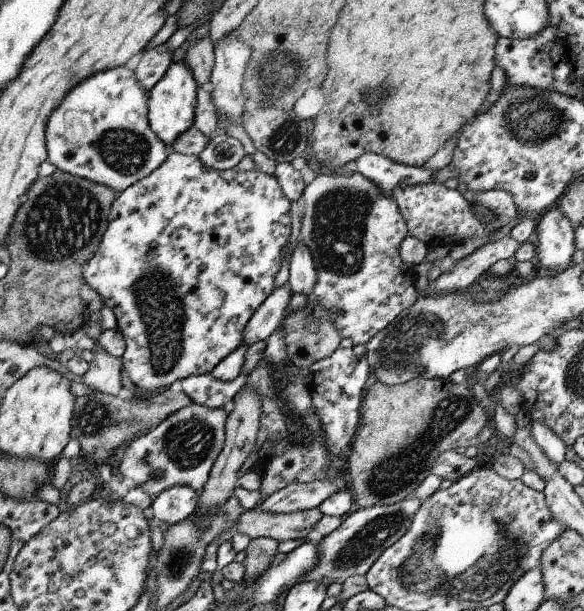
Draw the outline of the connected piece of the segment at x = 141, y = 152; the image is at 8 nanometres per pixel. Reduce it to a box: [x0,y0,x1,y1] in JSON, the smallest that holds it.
[46,66,169,193]

